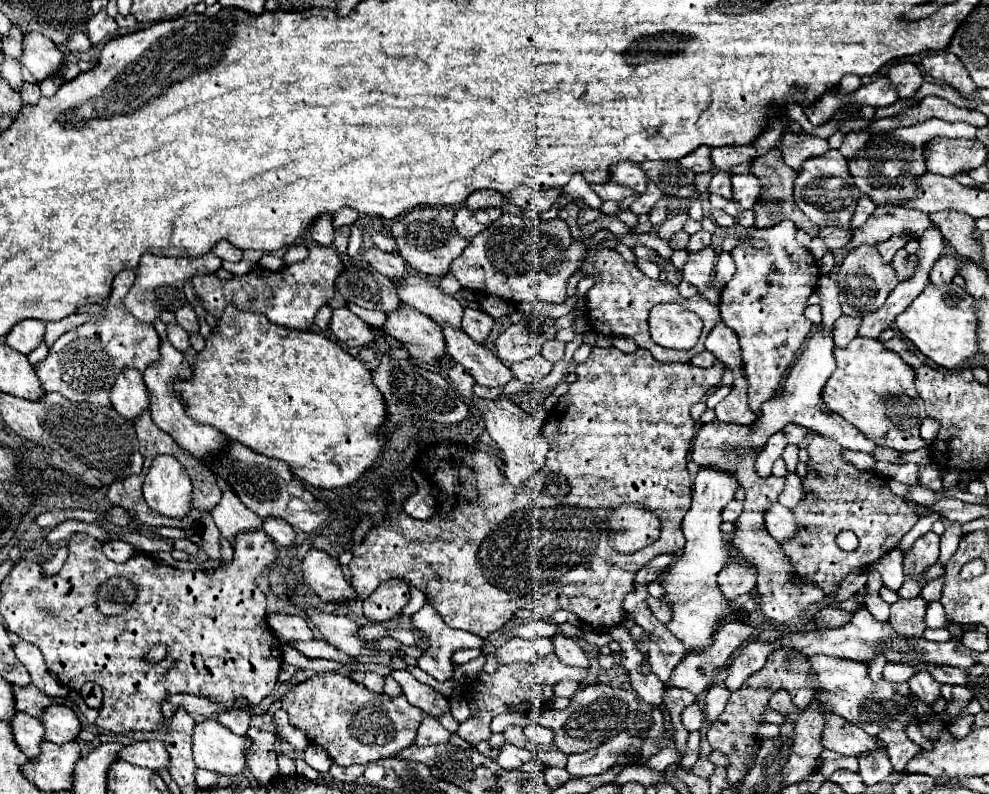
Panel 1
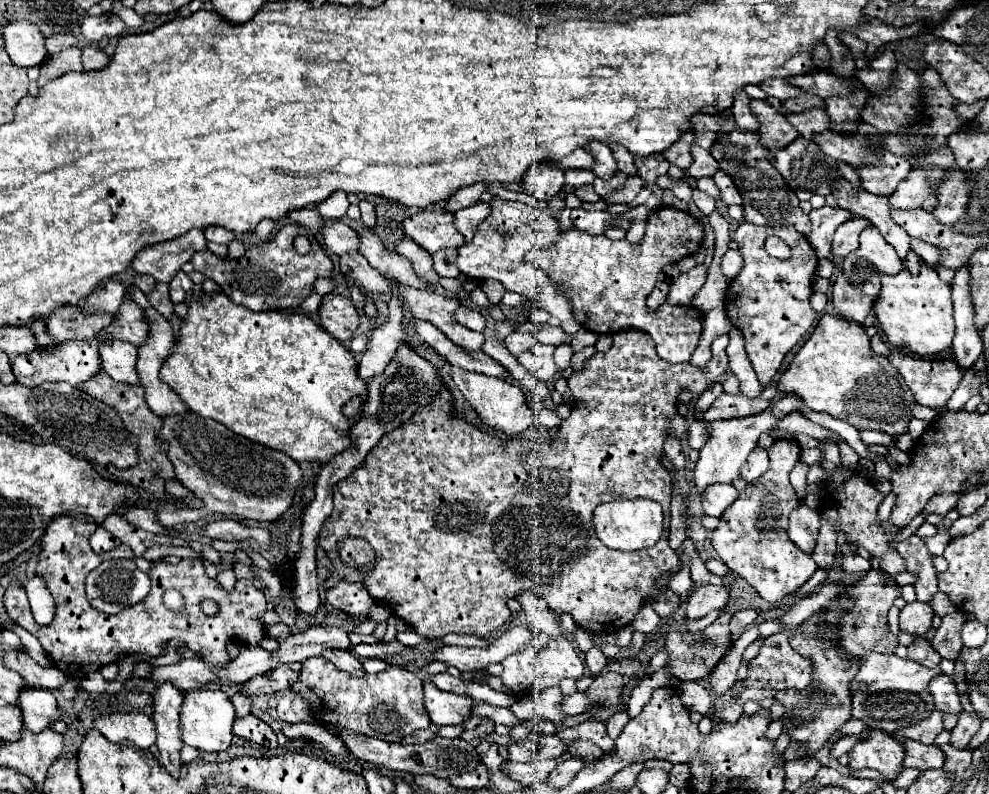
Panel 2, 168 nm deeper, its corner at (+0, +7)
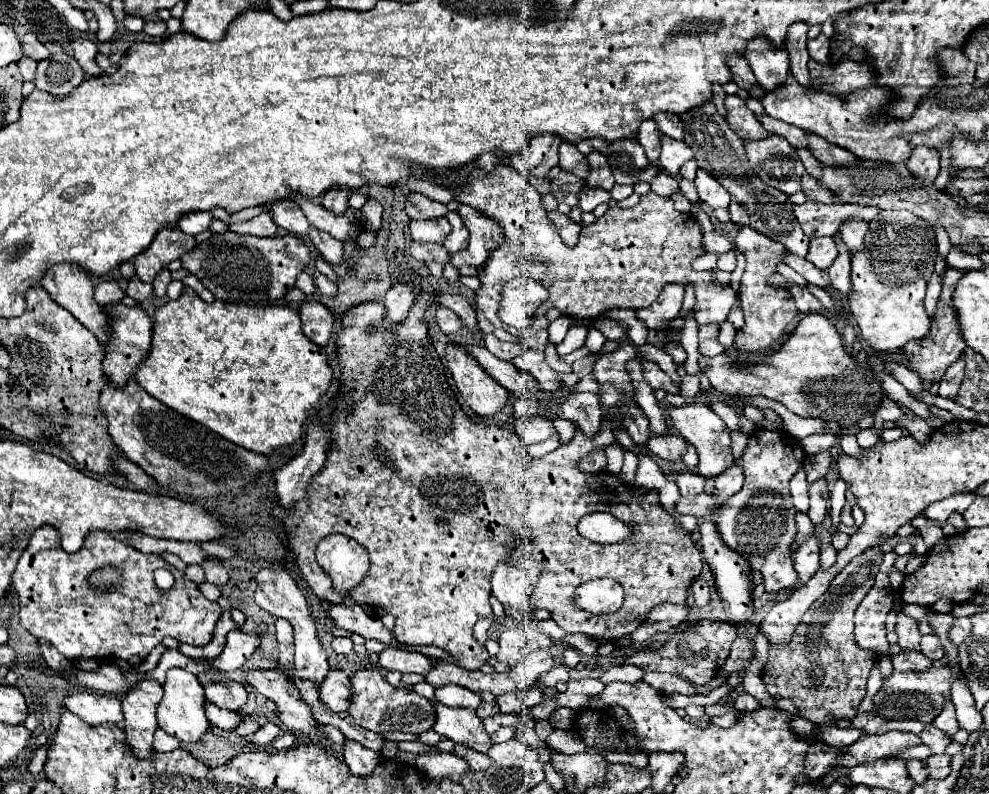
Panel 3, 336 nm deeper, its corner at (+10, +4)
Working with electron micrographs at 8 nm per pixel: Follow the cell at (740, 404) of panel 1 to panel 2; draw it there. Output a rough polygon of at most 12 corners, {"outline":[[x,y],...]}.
{"outline":[[767,386],[757,398],[722,394],[704,414],[708,422],[764,412],[780,392]]}

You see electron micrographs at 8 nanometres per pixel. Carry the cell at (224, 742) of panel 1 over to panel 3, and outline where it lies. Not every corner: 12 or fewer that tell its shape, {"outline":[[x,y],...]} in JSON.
{"outline":[[170,669],[156,711],[168,735],[200,743],[210,731],[204,687]]}

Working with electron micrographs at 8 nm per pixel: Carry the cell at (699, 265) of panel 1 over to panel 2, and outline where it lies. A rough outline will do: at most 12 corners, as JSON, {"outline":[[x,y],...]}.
{"outline":[[704,248],[694,254],[698,266],[678,276],[666,302],[688,306],[706,282]]}

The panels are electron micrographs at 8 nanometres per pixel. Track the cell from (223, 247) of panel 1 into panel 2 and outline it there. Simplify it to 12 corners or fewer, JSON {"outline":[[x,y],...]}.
{"outline":[[206,226],[206,240],[228,244],[234,234],[224,226]]}

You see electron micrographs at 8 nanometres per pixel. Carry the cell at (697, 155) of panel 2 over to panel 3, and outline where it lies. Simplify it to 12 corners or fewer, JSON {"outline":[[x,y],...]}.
{"outline":[[662,137],[658,163],[678,177],[680,167],[694,159],[684,141]]}

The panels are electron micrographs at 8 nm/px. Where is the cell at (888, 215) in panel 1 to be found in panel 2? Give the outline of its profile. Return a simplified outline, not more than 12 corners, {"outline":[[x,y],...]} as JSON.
{"outline":[[866,218],[838,226],[832,240],[832,256],[846,258],[856,250]]}

